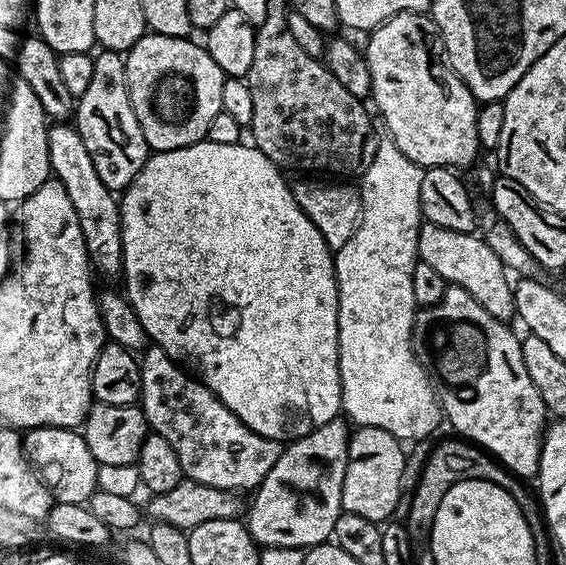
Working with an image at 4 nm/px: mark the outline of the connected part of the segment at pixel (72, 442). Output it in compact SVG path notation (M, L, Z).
M41 426L24 434L24 449L31 466L38 471L51 495L64 504L89 503L98 489L98 461L92 456L84 436L74 428Z

